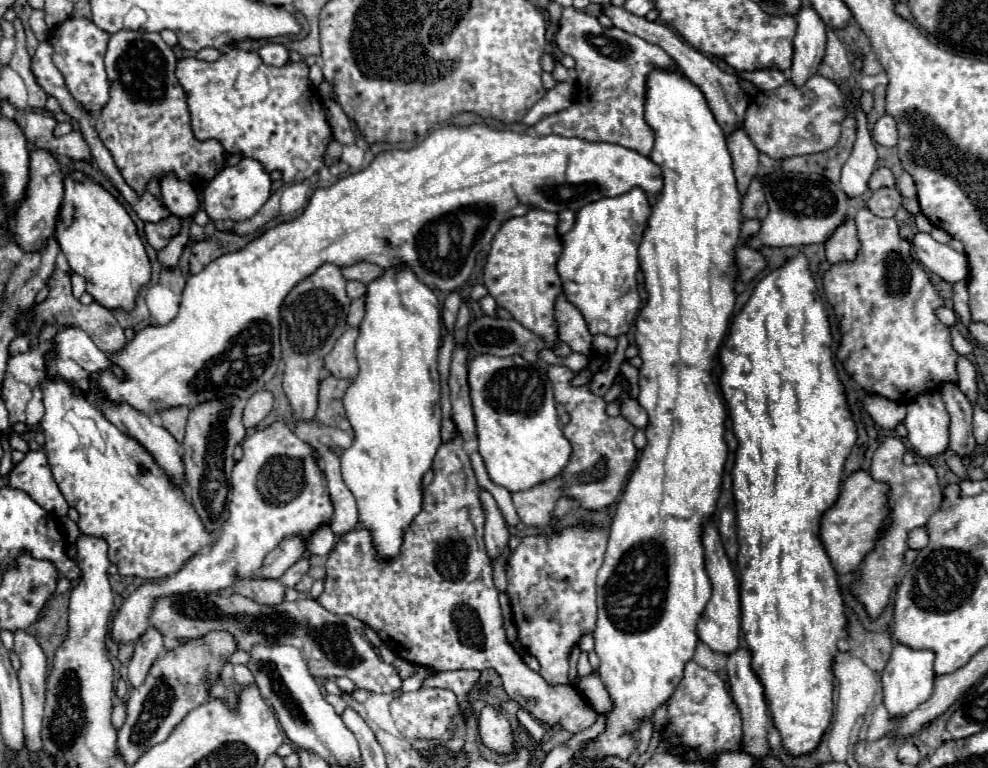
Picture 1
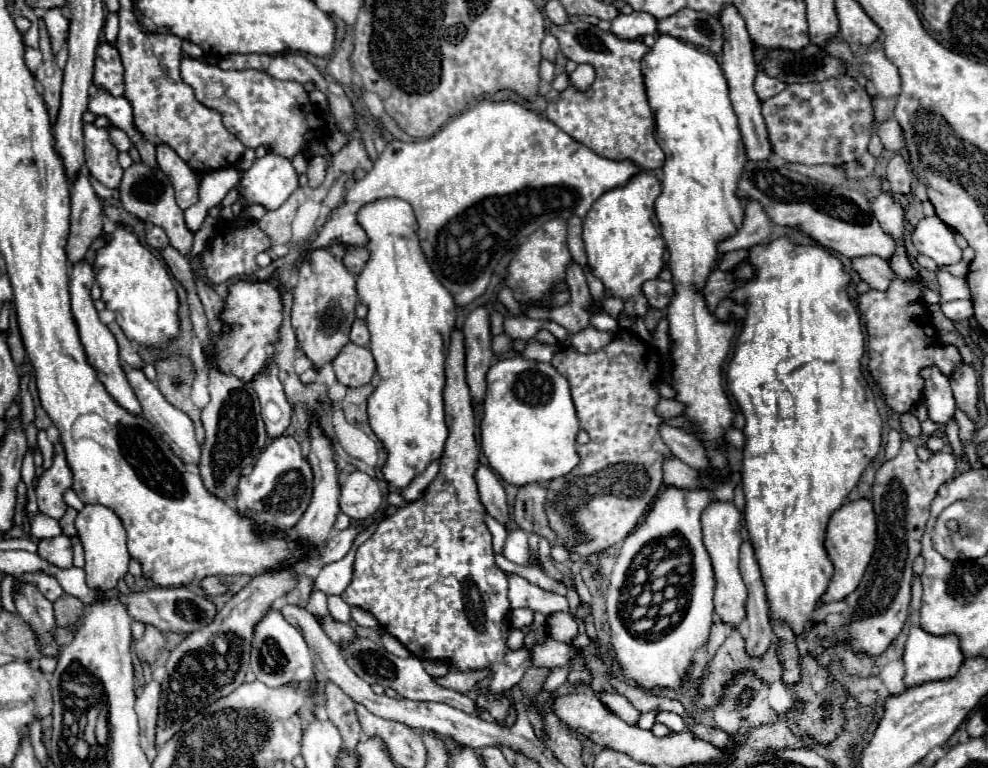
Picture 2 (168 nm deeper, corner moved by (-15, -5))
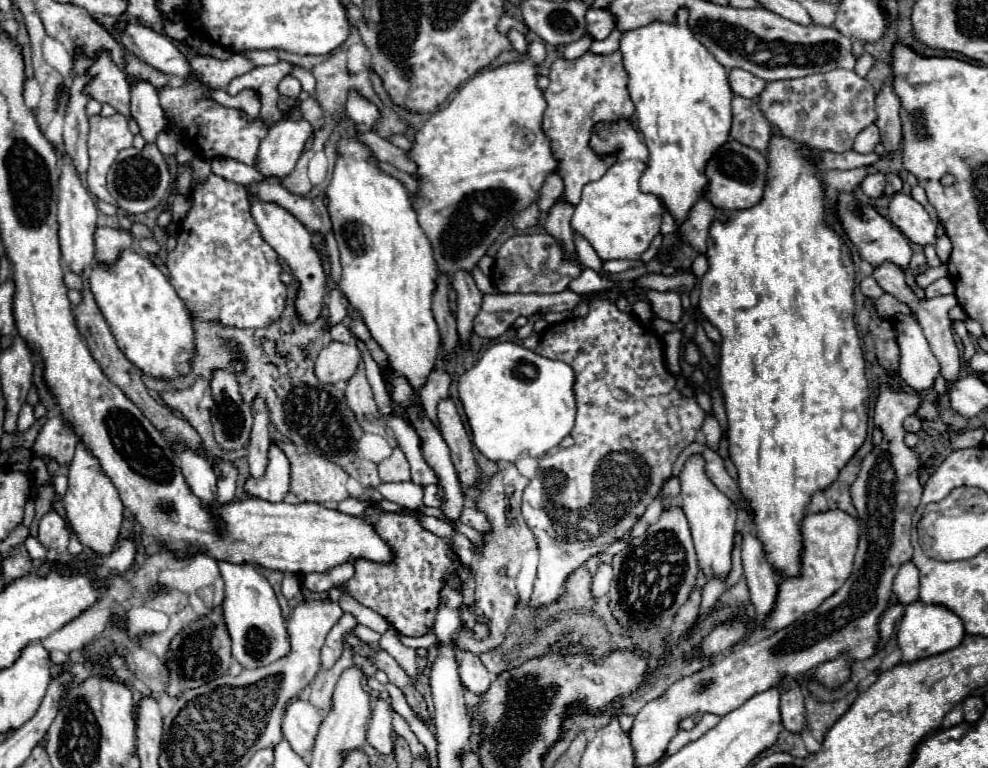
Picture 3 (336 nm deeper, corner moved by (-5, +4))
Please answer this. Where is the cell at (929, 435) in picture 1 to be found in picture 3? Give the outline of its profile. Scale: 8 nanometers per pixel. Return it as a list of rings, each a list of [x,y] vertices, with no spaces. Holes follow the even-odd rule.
[[[897,313],[893,317],[893,327],[897,333],[897,345],[901,349],[899,373],[905,383],[915,391],[927,391],[933,387],[939,375],[939,363],[929,349],[923,329],[911,315]]]

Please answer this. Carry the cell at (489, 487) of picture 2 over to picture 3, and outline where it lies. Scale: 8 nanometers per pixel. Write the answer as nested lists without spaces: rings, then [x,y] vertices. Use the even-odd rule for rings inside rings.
[[[451,399],[439,401],[437,419],[439,419],[439,431],[451,449],[451,459],[453,459],[453,465],[459,473],[461,483],[467,487],[477,485],[479,473],[477,473],[477,463],[471,453],[471,441],[469,441],[469,435],[461,423],[461,417],[455,409],[455,403]]]

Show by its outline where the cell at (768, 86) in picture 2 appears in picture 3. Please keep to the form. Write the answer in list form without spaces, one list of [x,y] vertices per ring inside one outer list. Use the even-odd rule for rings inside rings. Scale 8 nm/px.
[[[731,69],[729,83],[731,83],[731,91],[735,95],[741,95],[747,99],[755,99],[765,89],[765,81],[761,81],[759,77],[755,77],[753,73],[743,71],[743,69]]]

